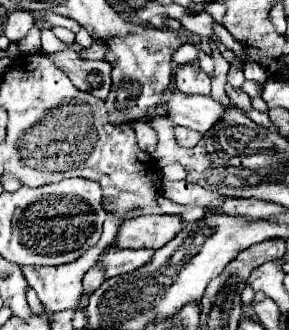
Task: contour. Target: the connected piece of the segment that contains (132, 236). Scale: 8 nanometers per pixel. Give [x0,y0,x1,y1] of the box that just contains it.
[111,215,183,249]

